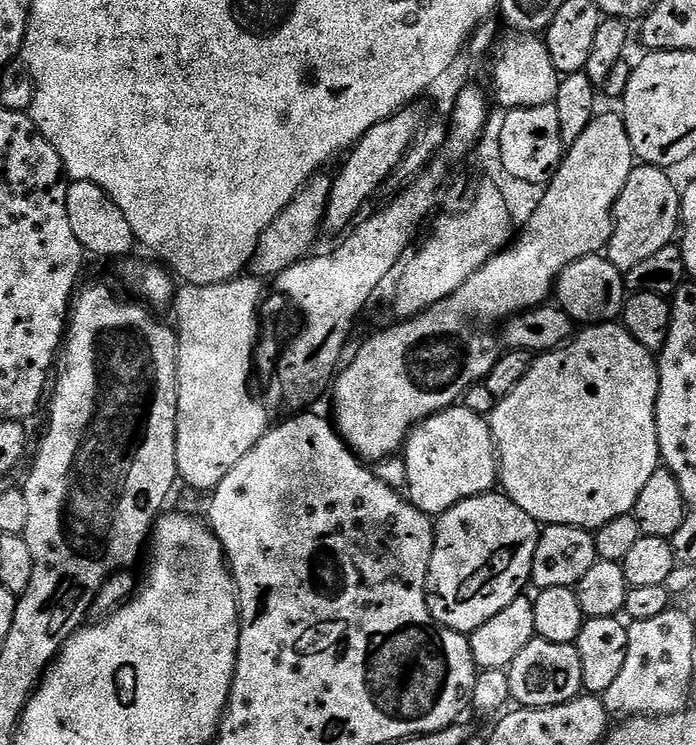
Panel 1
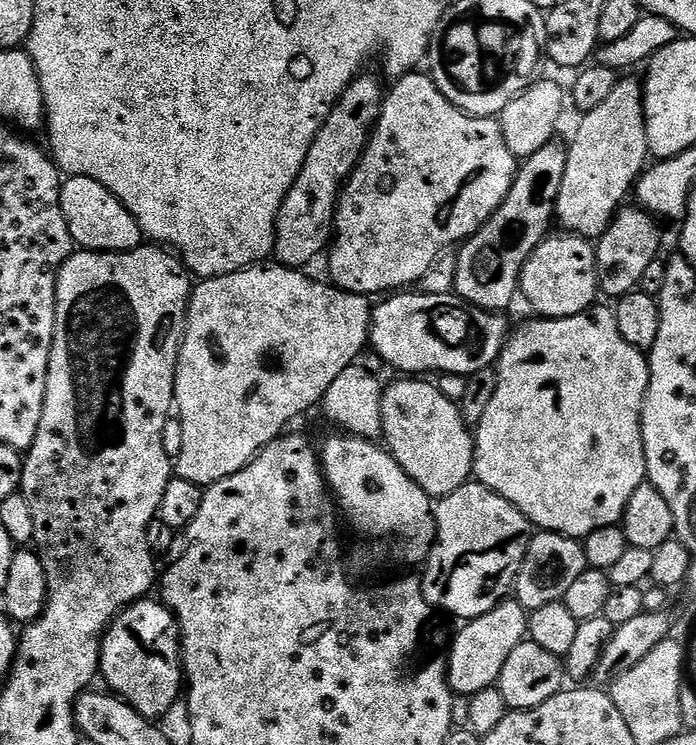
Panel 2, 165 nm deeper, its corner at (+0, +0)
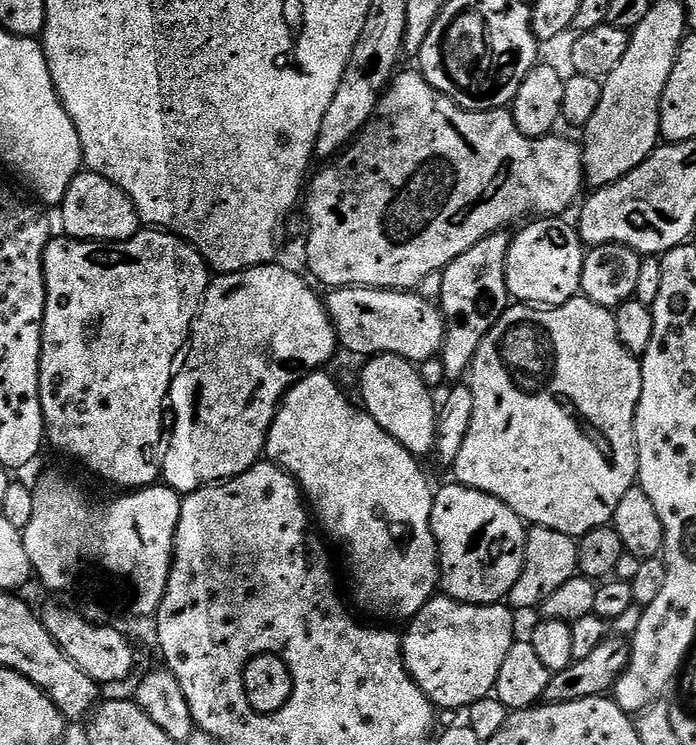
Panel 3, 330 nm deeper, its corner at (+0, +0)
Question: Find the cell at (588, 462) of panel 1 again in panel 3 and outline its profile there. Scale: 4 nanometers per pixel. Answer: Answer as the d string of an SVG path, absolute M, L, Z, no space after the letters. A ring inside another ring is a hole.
M578 294L570 302L555 306L533 306L531 304L513 303L498 318L498 322L486 334L482 346L470 369L470 387L474 394L474 418L470 418L470 431L466 434L462 450L454 465L455 483L465 484L468 488L482 490L510 506L529 525L537 528L558 530L562 534L579 538L590 530L611 525L614 510L618 502L626 495L626 490L634 487L638 480L638 454L636 453L636 411L642 394L642 370L640 360L622 346L618 338L616 317L609 309L598 306Z

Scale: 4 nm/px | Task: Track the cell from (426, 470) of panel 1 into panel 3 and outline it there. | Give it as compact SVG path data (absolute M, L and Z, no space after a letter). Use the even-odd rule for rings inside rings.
M377 354L367 361L360 372L362 407L369 412L407 452L417 458L431 453L436 446L437 401L432 401L433 389L422 382L419 367L413 361L394 354Z

